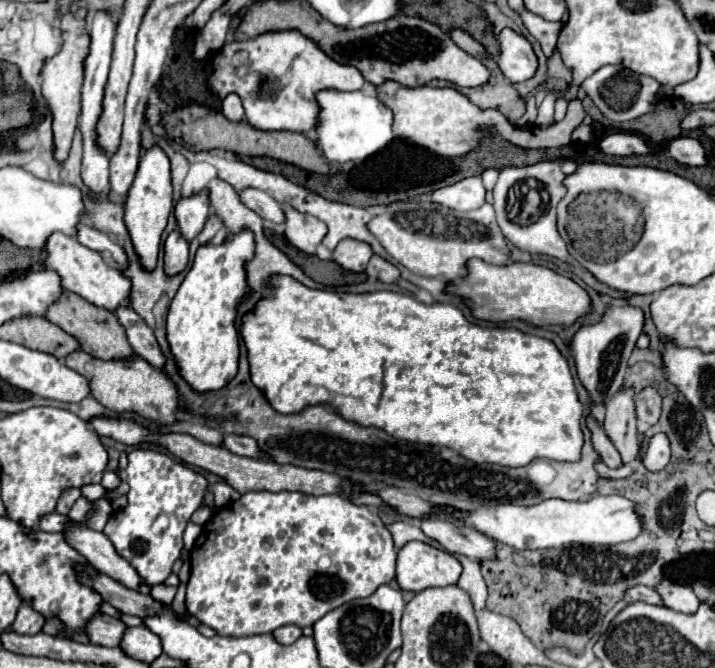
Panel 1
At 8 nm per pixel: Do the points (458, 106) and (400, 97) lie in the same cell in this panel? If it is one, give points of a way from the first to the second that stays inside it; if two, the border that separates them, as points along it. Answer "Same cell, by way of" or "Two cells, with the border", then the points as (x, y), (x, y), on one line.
Same cell, by way of (430, 108)

